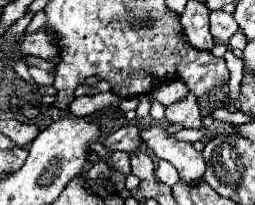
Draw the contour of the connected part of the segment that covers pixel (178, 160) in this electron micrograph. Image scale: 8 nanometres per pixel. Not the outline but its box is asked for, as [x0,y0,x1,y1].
[142,126,204,184]

